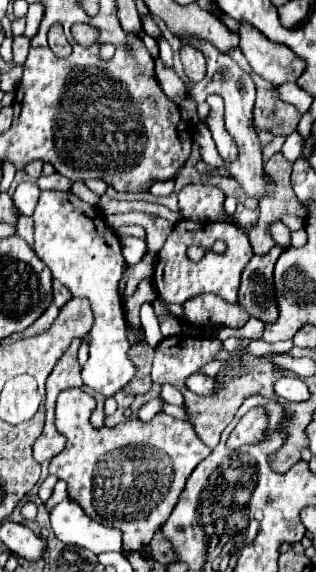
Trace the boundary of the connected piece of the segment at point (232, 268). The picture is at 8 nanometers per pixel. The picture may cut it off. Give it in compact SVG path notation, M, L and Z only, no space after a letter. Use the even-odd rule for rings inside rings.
M179 221L171 235L167 237L163 249L157 253L157 265L153 273L153 281L157 287L157 293L163 301L167 303L177 303L183 305L191 297L203 295L203 293L213 293L223 297L229 303L237 303L237 291L239 291L239 277L243 271L243 265L247 265L251 257L251 243L243 229L239 229L233 223L223 223L223 221ZM215 241L225 241L227 249L225 253L215 253L211 245ZM191 245L197 245L205 251L205 255L199 261L191 261L187 257L187 249Z

